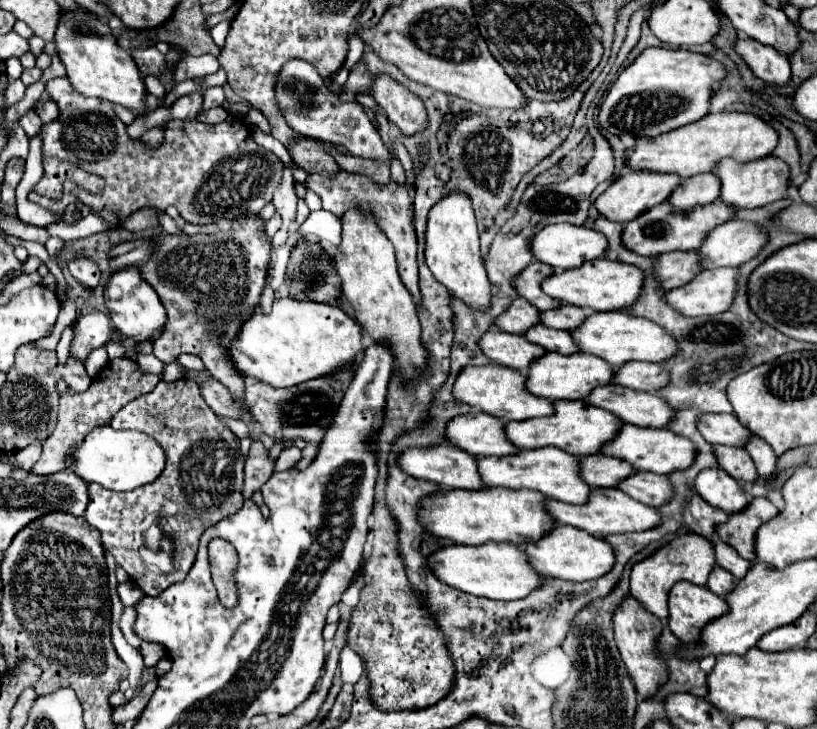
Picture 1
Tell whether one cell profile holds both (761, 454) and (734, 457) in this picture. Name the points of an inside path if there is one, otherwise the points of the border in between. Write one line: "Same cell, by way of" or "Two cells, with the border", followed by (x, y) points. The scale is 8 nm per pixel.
Two cells, with the border (746, 448), (748, 454), (750, 454), (752, 460), (754, 461), (754, 464), (756, 465), (759, 474), (759, 479)

